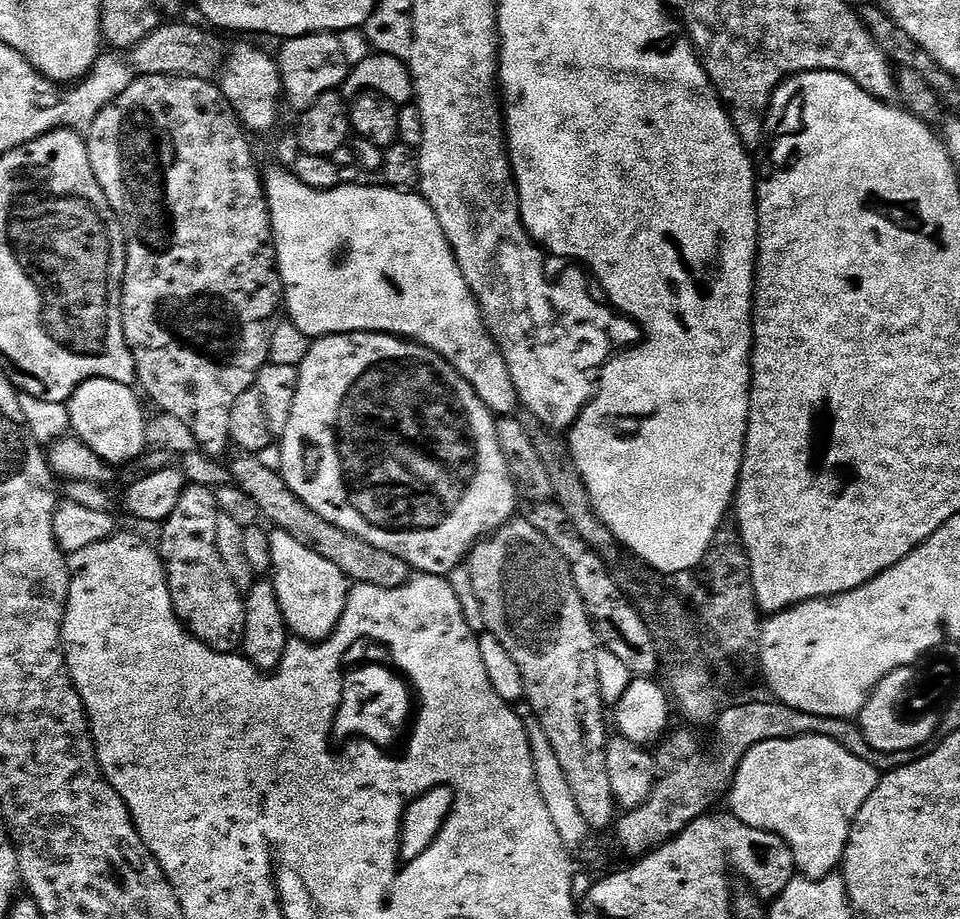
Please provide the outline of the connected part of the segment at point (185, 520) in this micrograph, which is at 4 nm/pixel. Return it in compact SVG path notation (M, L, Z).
M188 486L170 516L160 529L158 551L164 572L168 575L168 589L172 595L172 605L176 617L187 628L189 634L210 646L215 652L236 652L244 642L246 610L242 599L242 589L236 585L234 578L226 570L222 558L218 555L218 526L216 517L216 493L211 488Z

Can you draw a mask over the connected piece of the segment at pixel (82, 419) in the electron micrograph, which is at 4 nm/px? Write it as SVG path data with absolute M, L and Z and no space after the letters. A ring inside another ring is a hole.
M88 379L76 388L67 401L69 427L75 437L111 466L135 463L148 448L148 418L144 416L141 397L138 394L137 397L134 391L131 385L110 379Z

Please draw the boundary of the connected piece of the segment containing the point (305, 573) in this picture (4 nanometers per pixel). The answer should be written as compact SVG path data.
M276 530L269 535L268 541L272 555L270 579L276 588L278 606L282 606L289 633L309 642L327 640L344 613L350 591L348 577L334 566L334 562L326 562L322 554L310 550L310 546L302 546L302 542L290 538L290 534Z

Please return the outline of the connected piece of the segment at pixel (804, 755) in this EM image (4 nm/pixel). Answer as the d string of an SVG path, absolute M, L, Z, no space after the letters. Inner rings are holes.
M799 736L793 740L767 740L742 758L732 779L731 815L736 816L746 826L764 828L767 832L778 834L790 846L794 854L797 873L810 880L821 880L833 875L841 867L844 851L848 845L848 836L852 833L852 824L862 810L866 798L874 794L881 773L870 762L854 758L850 750L838 746L825 736Z

